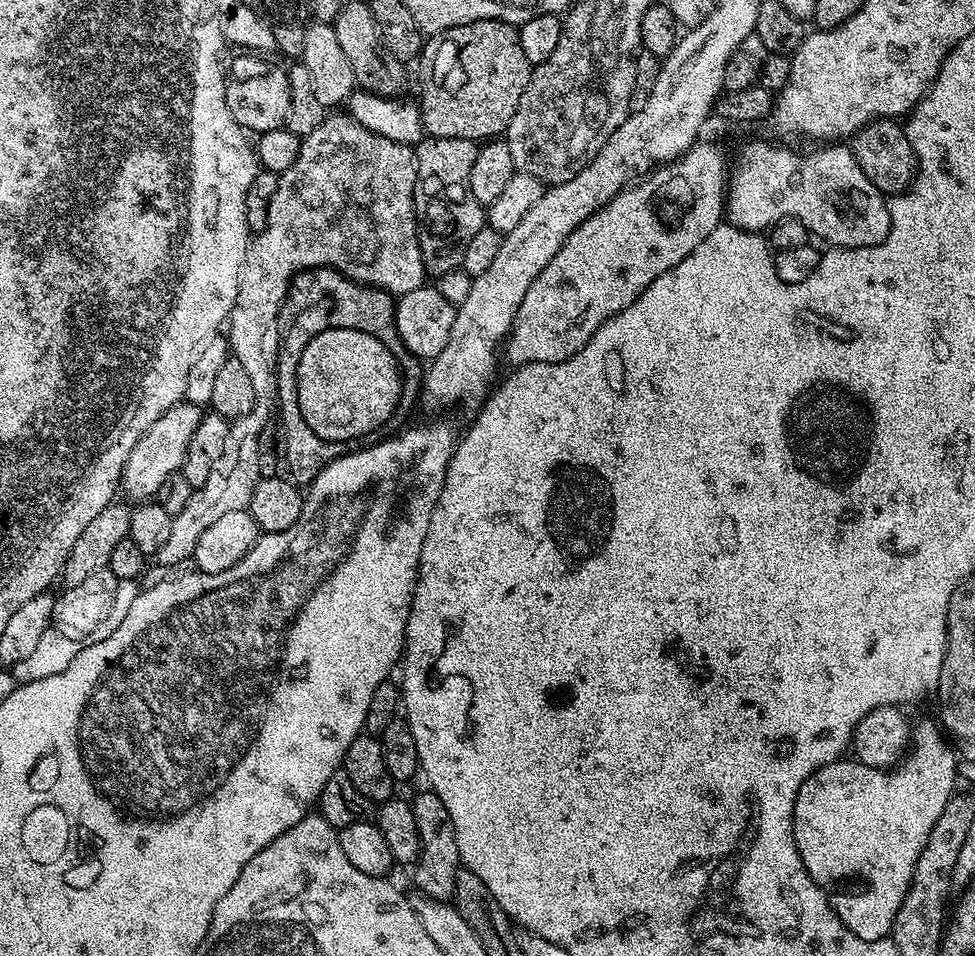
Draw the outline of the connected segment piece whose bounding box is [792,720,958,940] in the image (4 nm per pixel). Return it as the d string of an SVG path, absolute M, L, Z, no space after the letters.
M928 720L922 721L917 728L915 725L910 732L910 751L899 764L887 770L871 768L855 758L841 758L822 765L817 772L810 774L810 778L806 778L806 782L802 782L802 786L798 790L798 798L794 802L794 814L792 815L792 833L794 834L794 842L798 846L798 854L806 866L810 878L814 878L816 885L828 893L828 901L838 914L838 918L849 930L858 934L858 938L863 940L883 940L891 933L894 918L902 906L904 895L912 881L914 866L918 862L918 854L922 854L922 846L926 846L926 838L930 838L930 830L934 830L934 822L938 822L938 814L942 814L946 802L954 794L955 788L952 787L956 784L958 756L953 745L946 739L945 733L937 725L936 728Z

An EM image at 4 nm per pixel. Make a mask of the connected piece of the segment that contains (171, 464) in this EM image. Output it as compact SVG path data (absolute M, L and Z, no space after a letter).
M181 402L175 404L130 450L130 458L126 460L123 474L120 475L119 487L129 496L127 499L132 502L144 502L155 497L158 486L170 478L170 474L181 471L186 458L186 450L190 446L190 438L194 438L194 430L198 430L198 424L202 415L202 408L199 404Z

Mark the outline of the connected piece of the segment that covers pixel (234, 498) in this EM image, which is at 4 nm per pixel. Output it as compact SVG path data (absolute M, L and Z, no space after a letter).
M340 114L329 115L318 126L318 130L314 130L309 136L301 139L298 158L294 158L294 166L290 166L290 170L279 173L280 181L278 182L278 190L274 190L274 198L270 198L266 226L251 237L248 249L246 250L246 262L242 262L242 274L238 282L238 298L234 302L232 313L229 314L226 321L226 335L231 355L238 362L242 362L242 367L246 369L246 374L250 374L250 383L254 386L254 406L250 410L250 414L231 421L224 457L218 461L214 470L210 470L210 478L206 478L206 483L190 494L190 502L186 502L186 506L182 506L180 513L173 516L170 535L166 538L162 550L156 552L154 557L155 563L175 566L175 564L182 563L183 560L185 562L191 561L194 554L194 546L198 546L198 538L202 538L202 533L212 523L218 522L218 518L222 518L225 514L230 514L230 510L247 509L250 498L256 489L256 484L262 478L262 471L260 472L260 444L256 439L259 438L260 431L267 426L268 419L271 416L273 419L274 409L278 404L276 398L276 359L280 353L280 342L282 339L280 327L278 326L278 318L280 317L280 307L288 293L288 286L292 283L292 277L297 272L304 271L305 268L334 268L343 276L347 276L349 280L355 280L358 284L369 284L372 288L381 288L383 292L390 292L396 298L410 294L410 290L418 290L425 287L426 273L424 263L422 262L420 234L416 222L416 207L414 206L414 186L416 185L415 147L410 144L403 144L402 142L394 142L390 138L384 138L382 134L374 134L374 130L366 130L366 126L362 126L357 120L352 119L347 114L336 115Z

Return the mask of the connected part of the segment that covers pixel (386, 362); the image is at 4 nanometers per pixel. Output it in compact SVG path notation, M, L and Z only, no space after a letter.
M323 329L317 339L309 345L304 360L301 360L301 404L304 404L304 414L308 417L308 423L322 436L352 436L375 427L391 412L392 405L399 404L400 388L401 371L397 358L386 345L378 342L378 338L362 334L362 330Z

